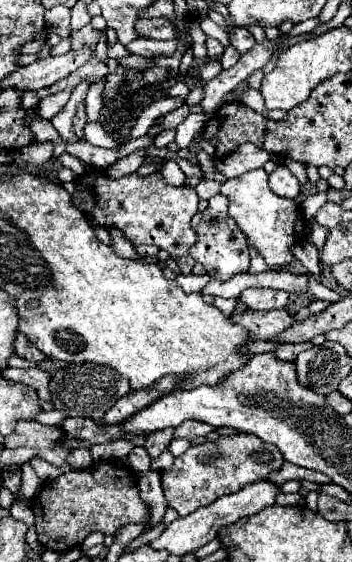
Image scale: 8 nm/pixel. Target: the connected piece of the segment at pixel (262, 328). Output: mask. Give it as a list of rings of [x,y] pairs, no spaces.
[[[285,309],[273,311],[247,311],[231,317],[233,323],[243,325],[253,341],[277,341],[279,335],[295,323],[295,317]]]

